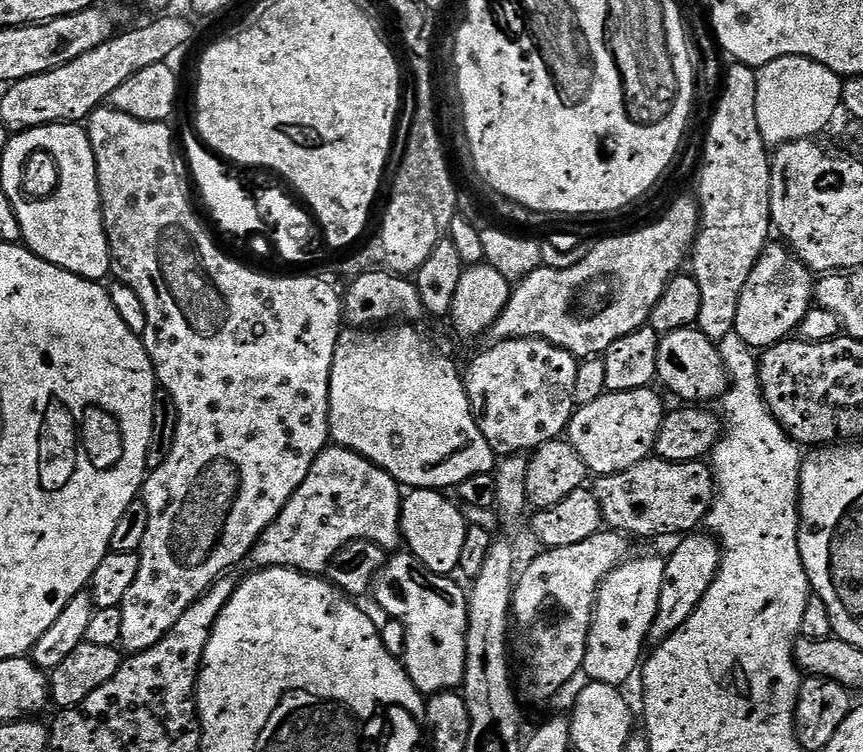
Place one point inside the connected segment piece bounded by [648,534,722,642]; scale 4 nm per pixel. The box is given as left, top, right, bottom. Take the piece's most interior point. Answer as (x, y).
(690, 570)

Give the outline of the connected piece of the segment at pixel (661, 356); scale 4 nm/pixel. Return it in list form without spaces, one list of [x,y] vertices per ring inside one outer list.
[[[695,326],[674,330],[660,337],[656,375],[659,383],[664,383],[680,402],[719,401],[730,387],[719,347]]]

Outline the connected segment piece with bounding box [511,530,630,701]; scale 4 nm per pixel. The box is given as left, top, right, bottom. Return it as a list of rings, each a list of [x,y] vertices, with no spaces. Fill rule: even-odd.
[[[601,530],[586,538],[586,542],[541,551],[541,556],[534,557],[528,569],[519,573],[512,593],[511,615],[528,643],[524,648],[528,680],[538,699],[551,701],[557,690],[581,675],[596,592],[602,581],[629,559],[628,544],[629,537],[615,530]]]

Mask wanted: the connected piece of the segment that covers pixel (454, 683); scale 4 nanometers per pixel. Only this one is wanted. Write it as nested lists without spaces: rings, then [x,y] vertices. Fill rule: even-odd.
[[[403,554],[385,563],[384,569],[376,576],[371,595],[385,617],[402,622],[406,630],[406,646],[402,663],[408,670],[408,677],[414,686],[425,694],[451,692],[459,689],[464,682],[466,670],[466,634],[468,633],[468,592],[455,584],[452,576],[439,576],[430,571],[417,556]]]

